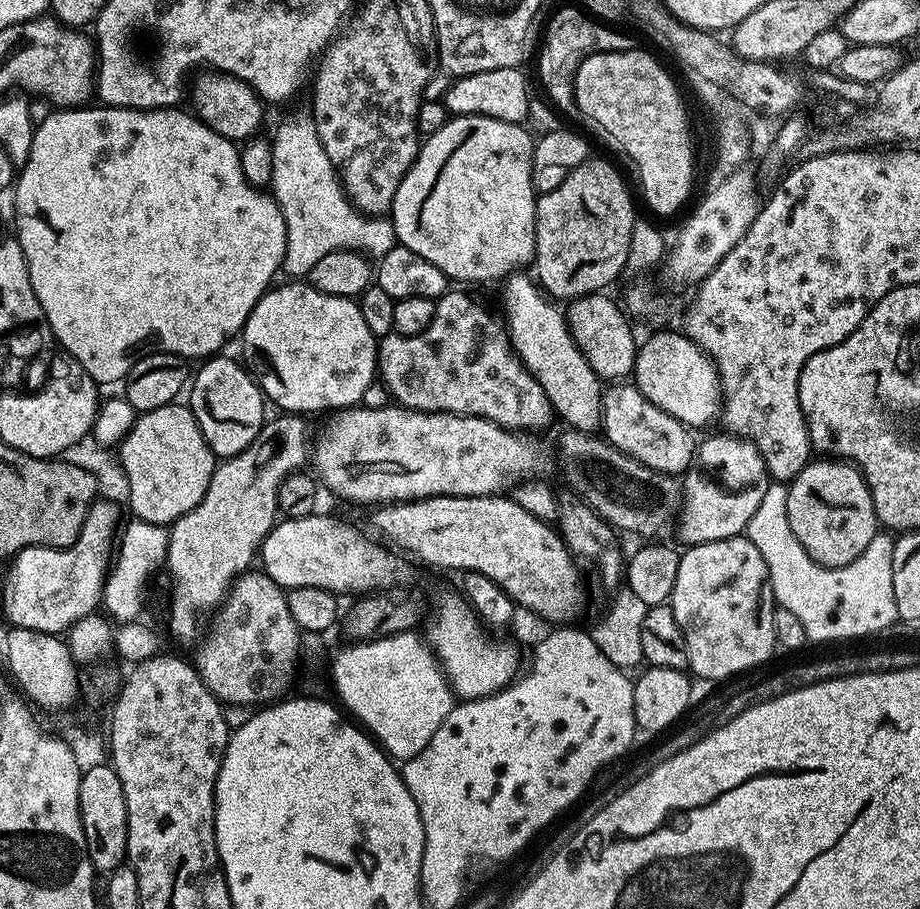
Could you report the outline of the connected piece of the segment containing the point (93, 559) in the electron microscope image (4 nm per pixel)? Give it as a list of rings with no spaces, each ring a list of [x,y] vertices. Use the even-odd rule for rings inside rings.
[[[100,498],[89,504],[71,546],[24,549],[22,559],[26,567],[32,568],[32,580],[24,580],[24,572],[18,565],[9,566],[8,577],[4,580],[7,623],[14,628],[64,634],[83,616],[93,615],[102,604],[105,577],[110,571],[110,557],[114,552],[112,531],[119,520],[119,510],[110,501]]]

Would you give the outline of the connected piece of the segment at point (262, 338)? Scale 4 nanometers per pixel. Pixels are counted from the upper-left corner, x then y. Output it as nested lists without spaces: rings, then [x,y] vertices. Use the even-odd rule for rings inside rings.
[[[288,282],[292,284],[284,284],[281,288],[272,286],[261,295],[259,302],[254,306],[254,310],[250,310],[250,314],[246,318],[242,329],[242,337],[244,336],[244,360],[247,371],[251,373],[257,384],[260,386],[261,392],[269,401],[272,400],[288,414],[316,414],[312,412],[324,412],[329,410],[339,410],[341,408],[351,408],[359,403],[363,397],[364,389],[371,385],[378,376],[378,340],[377,337],[371,335],[365,326],[361,313],[358,311],[354,303],[350,302],[347,296],[331,296],[330,294],[320,293],[312,287],[298,284],[300,282]]]

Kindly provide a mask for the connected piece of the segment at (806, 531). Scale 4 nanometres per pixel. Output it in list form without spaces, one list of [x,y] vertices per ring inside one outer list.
[[[828,460],[822,464],[806,464],[787,485],[784,518],[791,539],[796,539],[812,559],[809,561],[821,568],[846,566],[877,535],[872,529],[876,520],[872,493],[863,475],[848,462],[836,463],[840,464],[831,464]]]

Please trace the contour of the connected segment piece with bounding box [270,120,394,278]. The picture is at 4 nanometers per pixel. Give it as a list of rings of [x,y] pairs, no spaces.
[[[284,120],[277,126],[276,138],[273,138],[270,145],[270,192],[280,208],[283,220],[282,268],[292,275],[289,277],[307,275],[320,258],[325,258],[332,252],[376,252],[381,256],[394,247],[394,233],[387,219],[367,218],[350,206],[348,197],[339,187],[332,188],[328,181],[328,156],[311,127],[303,128],[296,120]]]

